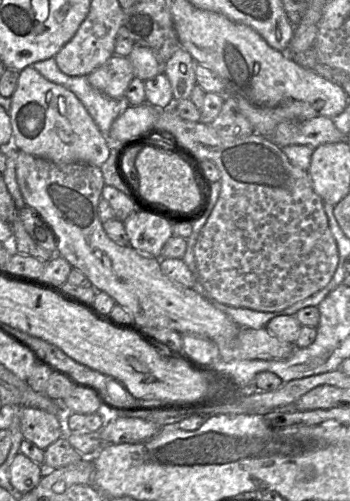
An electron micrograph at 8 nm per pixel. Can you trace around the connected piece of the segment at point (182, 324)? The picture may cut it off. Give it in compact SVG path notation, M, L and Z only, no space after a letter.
M20 150L18 151L16 160L16 178L26 206L34 209L40 215L43 221L48 224L48 226L54 233L57 240L57 254L63 257L74 269L78 269L80 272L82 272L89 279L89 281L92 284L91 286L96 291L103 291L107 293L115 300L116 304L119 304L124 309L129 311L137 324L143 326L144 328L169 329L177 331L181 334L193 334L206 337L215 342L217 346L229 344L230 341L237 336L237 334L240 331L240 328L246 328L240 327L237 323L234 322L234 320L230 316L214 307L201 295L195 292L192 288L187 288L182 285L178 285L172 280L170 280L168 277L166 277L162 273L160 268L160 258L154 258L152 256L143 255L142 253L133 249L130 245L120 246L107 236L107 234L103 229L103 224L101 223L98 214L98 204L102 197L102 190L105 186L103 174L100 167L87 163L57 164L43 158L32 156Z

